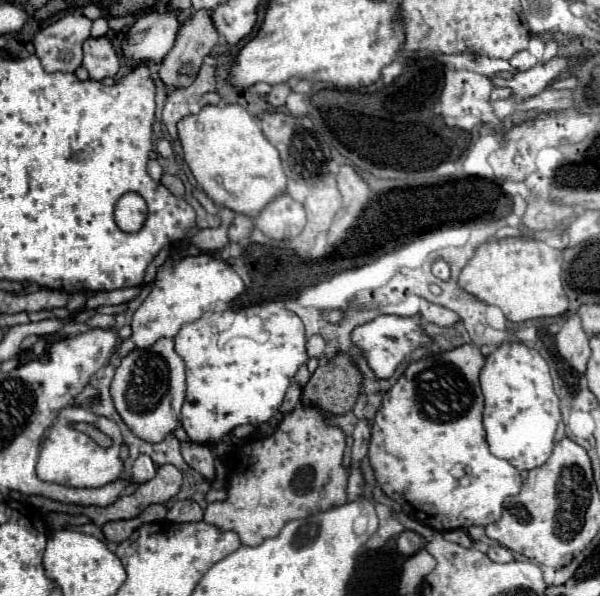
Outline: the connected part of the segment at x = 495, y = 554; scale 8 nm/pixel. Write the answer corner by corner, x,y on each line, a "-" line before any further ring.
490,546
490,550
488,550
488,556
494,560
494,562
512,562
514,560
514,556
512,556
512,552
506,548
506,546

